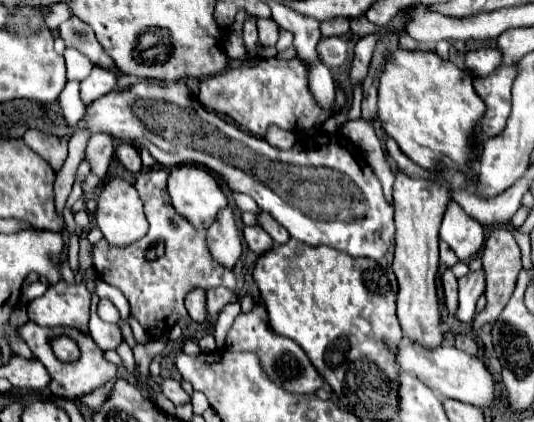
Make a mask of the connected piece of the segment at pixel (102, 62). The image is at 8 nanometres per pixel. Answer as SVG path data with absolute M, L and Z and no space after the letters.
M71 16L69 20L65 20L61 24L59 32L61 32L61 38L65 40L67 48L75 48L75 50L83 52L87 58L91 58L93 64L113 68L117 72L117 76L121 76L121 72L115 68L113 60L103 52L101 44L97 42L95 34L91 32L91 28L85 22L81 22L77 16Z

